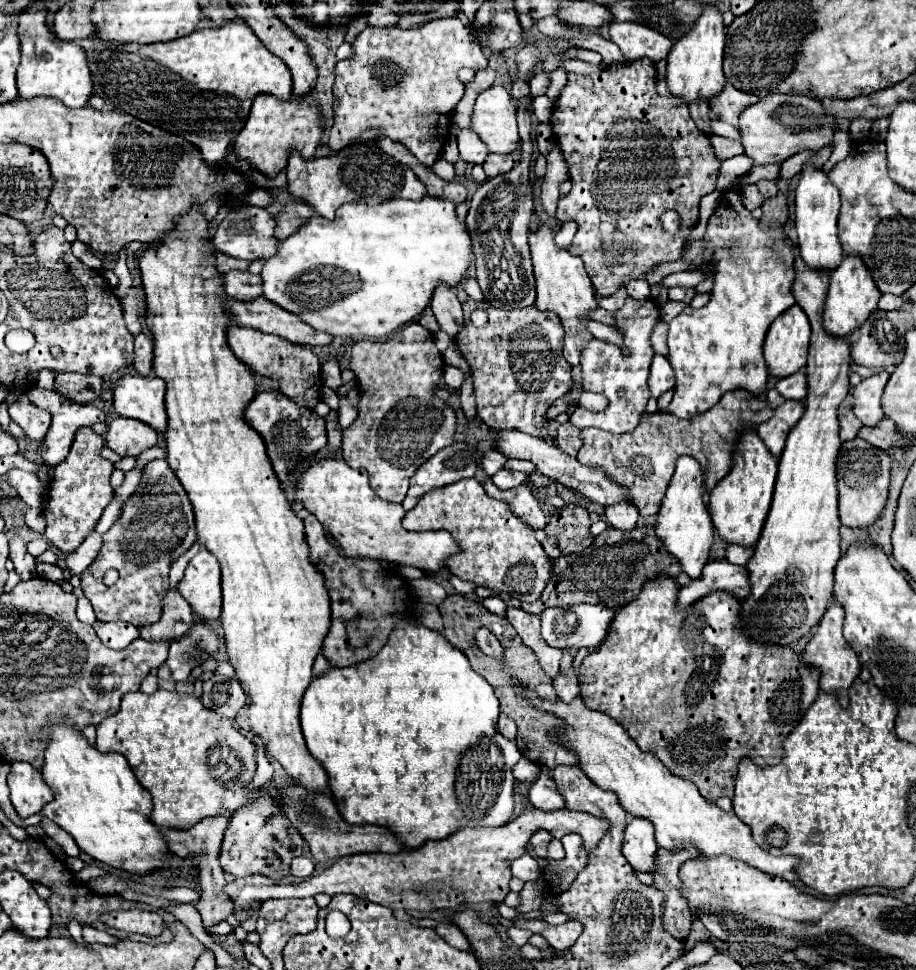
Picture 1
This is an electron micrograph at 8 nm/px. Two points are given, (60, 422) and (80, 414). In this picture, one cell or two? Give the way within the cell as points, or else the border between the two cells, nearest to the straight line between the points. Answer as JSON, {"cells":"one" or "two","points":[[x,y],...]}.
{"cells":"one","points":[[69,417]]}

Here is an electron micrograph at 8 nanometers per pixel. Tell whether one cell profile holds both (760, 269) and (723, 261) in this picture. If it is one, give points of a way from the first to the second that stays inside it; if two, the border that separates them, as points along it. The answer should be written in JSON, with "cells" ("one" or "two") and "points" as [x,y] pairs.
{"cells":"one","points":[[746,254]]}

